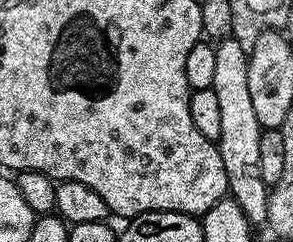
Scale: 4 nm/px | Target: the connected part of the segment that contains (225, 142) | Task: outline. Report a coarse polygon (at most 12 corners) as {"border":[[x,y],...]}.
{"border":[[215,44],[218,140],[228,195],[249,223],[268,222],[258,169],[262,130],[250,101],[248,56]]}

